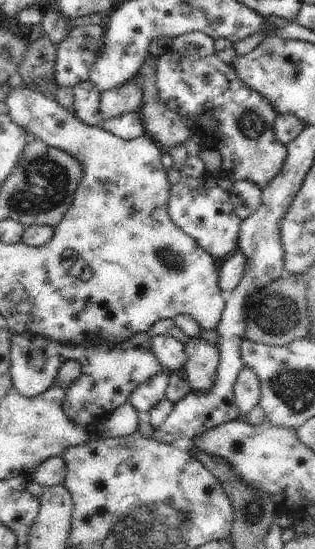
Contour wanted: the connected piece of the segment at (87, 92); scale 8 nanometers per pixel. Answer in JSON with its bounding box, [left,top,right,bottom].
[72,80,102,127]

